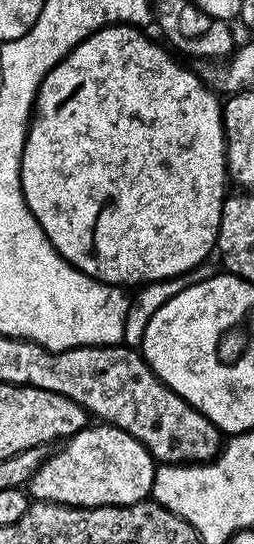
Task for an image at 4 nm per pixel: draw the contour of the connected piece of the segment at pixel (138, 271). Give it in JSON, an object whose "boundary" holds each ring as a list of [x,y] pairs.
{"boundary":[[[129,25],[101,27],[99,31],[94,31],[87,39],[80,41],[76,49],[69,51],[62,58],[62,62],[46,74],[44,81],[38,86],[38,98],[32,112],[22,158],[24,201],[28,209],[32,209],[36,221],[40,221],[48,241],[52,241],[55,249],[76,269],[102,283],[115,285],[174,279],[177,275],[186,275],[193,267],[200,266],[215,250],[222,203],[228,194],[226,130],[222,124],[223,104],[219,96],[211,91],[195,72],[193,75],[188,68],[181,67],[173,59],[175,56],[161,42],[153,43],[144,32],[145,30]]]}

